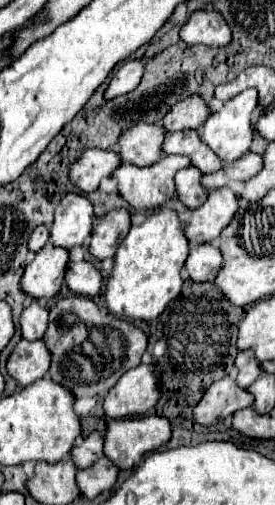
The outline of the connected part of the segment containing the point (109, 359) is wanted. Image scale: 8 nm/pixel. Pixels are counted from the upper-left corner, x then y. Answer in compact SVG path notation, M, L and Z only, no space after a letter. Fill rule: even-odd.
M87 296L59 300L51 308L51 320L43 340L53 354L51 378L71 388L77 398L101 396L111 390L127 370L141 364L141 356L147 350L147 336L141 328L111 316Z

